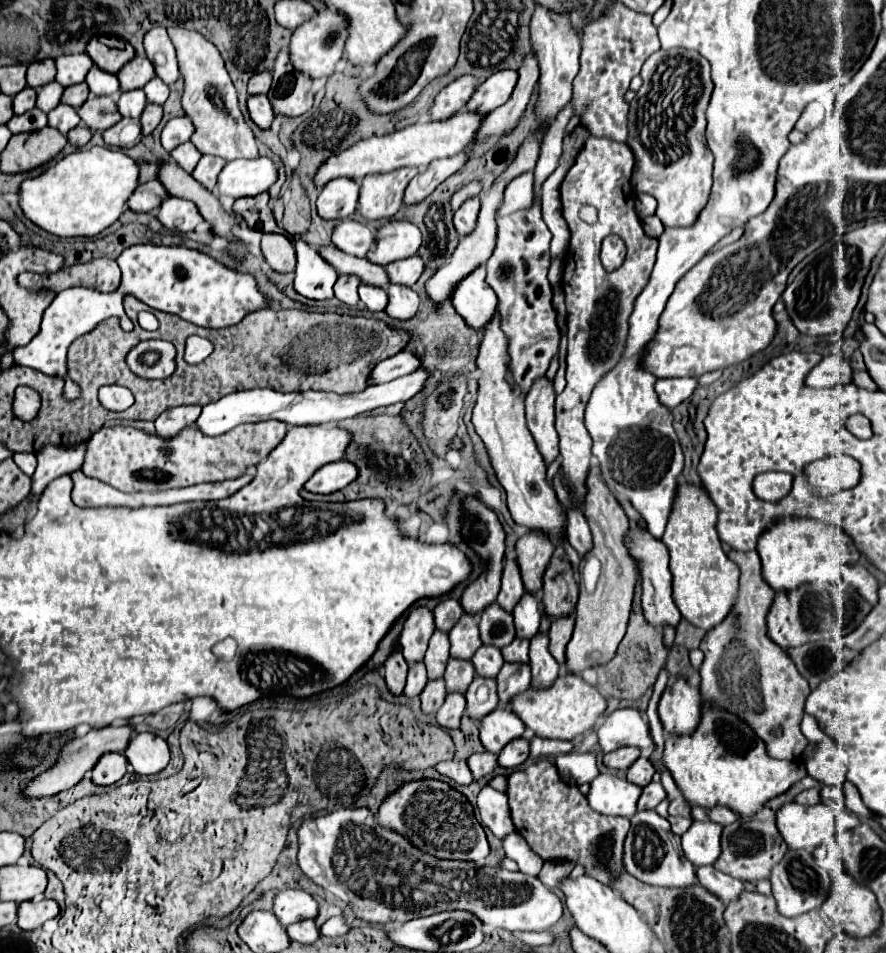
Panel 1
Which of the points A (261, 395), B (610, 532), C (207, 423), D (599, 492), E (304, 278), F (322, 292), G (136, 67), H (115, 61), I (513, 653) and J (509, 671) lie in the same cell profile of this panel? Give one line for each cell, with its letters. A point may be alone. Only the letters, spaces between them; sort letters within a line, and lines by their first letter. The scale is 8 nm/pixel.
A C
B D
E F
G
H
I
J

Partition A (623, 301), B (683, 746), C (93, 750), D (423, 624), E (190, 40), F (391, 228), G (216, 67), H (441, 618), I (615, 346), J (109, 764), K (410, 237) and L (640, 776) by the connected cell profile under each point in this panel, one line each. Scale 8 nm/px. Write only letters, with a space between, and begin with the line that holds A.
A I
B
C
D
E G
F K
H
J
L

